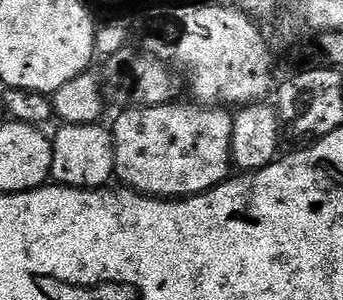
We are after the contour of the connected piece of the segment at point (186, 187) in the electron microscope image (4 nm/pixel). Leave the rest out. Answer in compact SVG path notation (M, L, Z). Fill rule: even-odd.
M181 103L129 106L111 124L115 146L113 170L124 187L132 188L142 196L179 200L209 192L230 179L234 113L225 106Z

